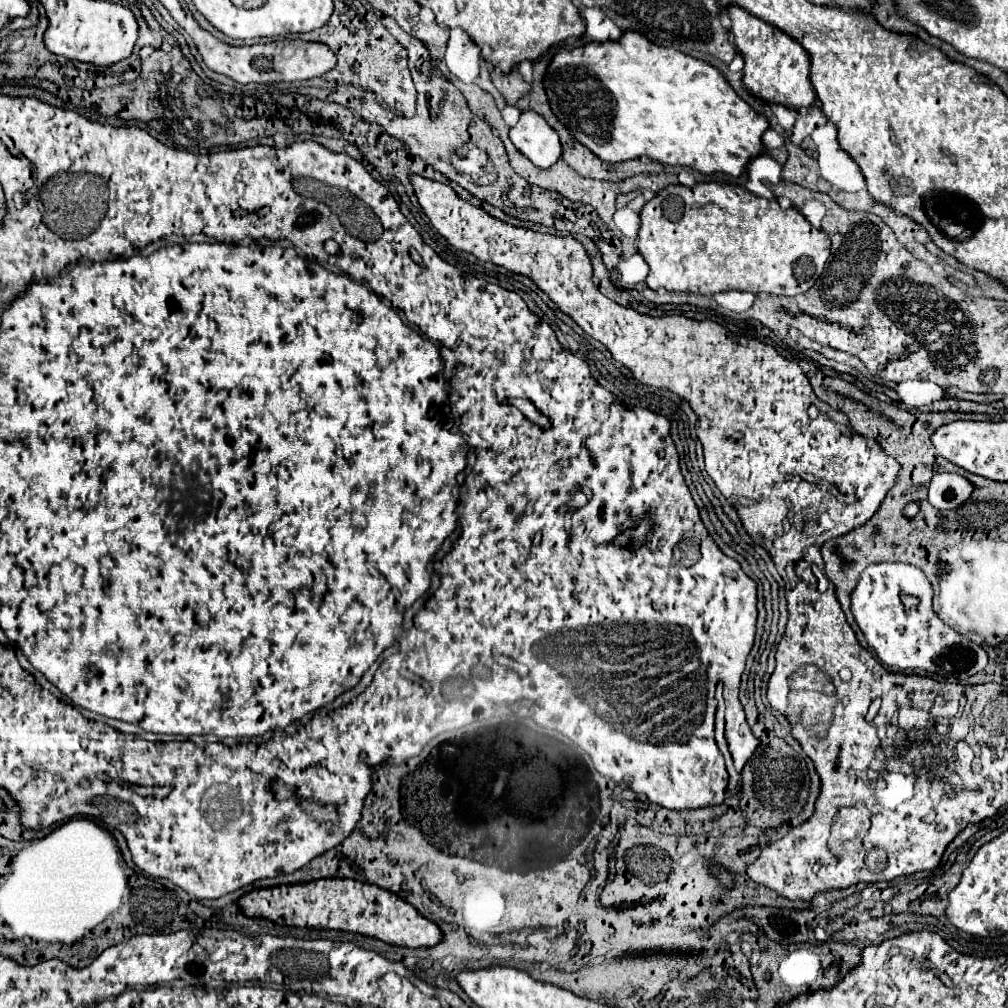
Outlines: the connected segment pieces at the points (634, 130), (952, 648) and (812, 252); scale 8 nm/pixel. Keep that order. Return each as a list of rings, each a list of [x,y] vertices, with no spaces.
[[[624,32],[624,36],[618,42],[604,42],[604,44],[584,44],[578,48],[562,48],[556,52],[550,68],[548,68],[548,76],[544,80],[544,88],[550,100],[550,106],[554,110],[554,114],[560,118],[560,122],[572,132],[572,136],[576,136],[576,140],[580,140],[586,148],[590,148],[600,160],[616,164],[616,162],[626,162],[626,160],[634,160],[640,156],[648,156],[650,160],[656,160],[660,164],[668,164],[668,166],[688,166],[692,170],[698,170],[702,174],[714,174],[714,172],[722,172],[722,174],[732,174],[732,176],[740,176],[746,172],[748,162],[760,154],[764,154],[764,142],[762,142],[762,134],[770,128],[766,116],[758,114],[752,110],[752,106],[748,106],[736,92],[734,88],[728,84],[728,80],[722,76],[722,72],[714,66],[710,66],[704,60],[692,58],[680,50],[674,48],[664,48],[658,46],[654,42],[650,42],[646,36],[642,36],[640,32]]]
[[[882,562],[862,572],[852,592],[850,610],[870,648],[886,666],[900,670],[920,668],[944,678],[966,680],[986,668],[988,654],[936,616],[932,596],[932,584],[920,568],[902,562]]]
[[[704,182],[704,184],[696,184],[692,188],[676,184],[676,186],[668,186],[664,190],[660,190],[652,202],[648,202],[642,212],[640,212],[640,232],[638,232],[638,252],[642,254],[642,258],[648,262],[650,266],[650,274],[646,278],[646,284],[652,290],[668,290],[668,292],[692,292],[692,294],[702,294],[702,296],[712,296],[718,292],[728,292],[728,290],[740,290],[740,292],[752,292],[752,294],[774,294],[774,296],[798,296],[804,294],[812,288],[812,284],[818,280],[818,276],[824,270],[824,264],[830,256],[830,238],[828,234],[824,234],[822,230],[816,230],[796,208],[788,208],[784,210],[776,200],[766,200],[760,196],[754,196],[752,192],[748,192],[746,188],[738,186],[738,184],[718,184],[718,182]]]

